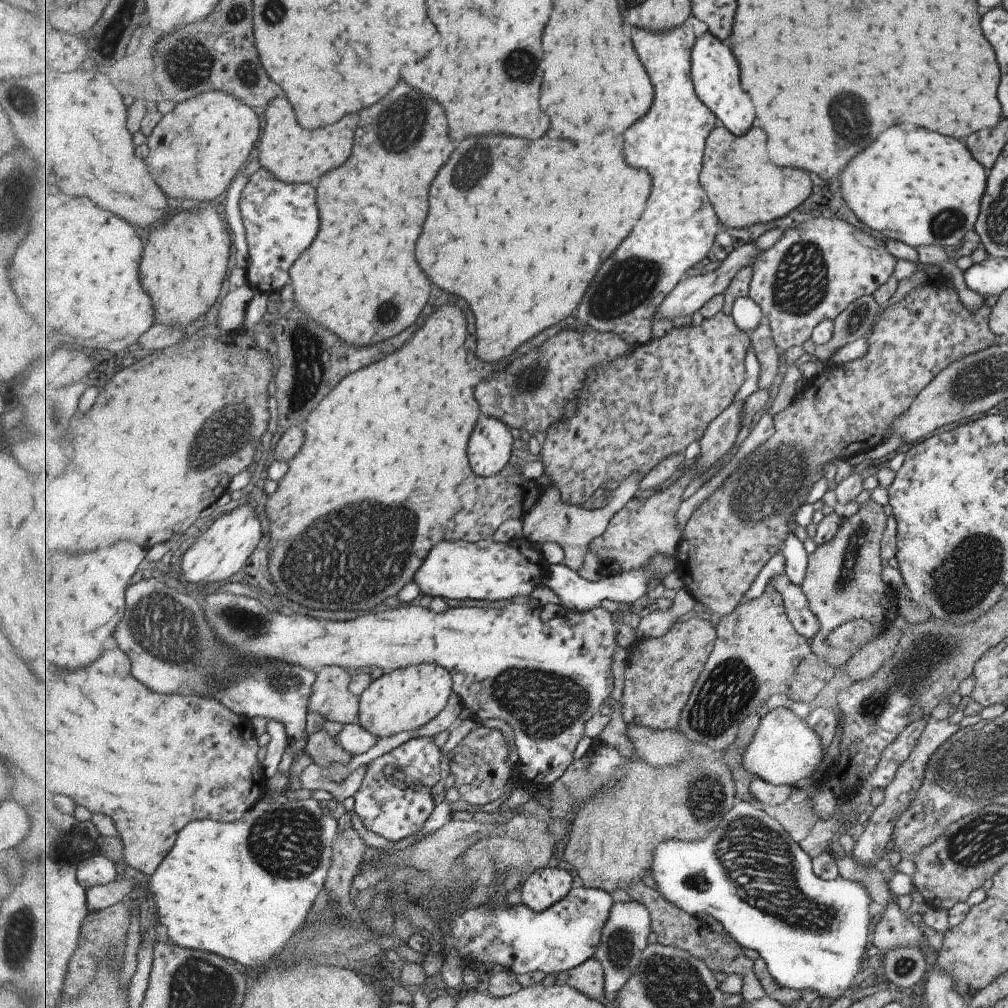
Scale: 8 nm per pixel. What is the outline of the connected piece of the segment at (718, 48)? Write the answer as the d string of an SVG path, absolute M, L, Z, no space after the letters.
M712 31L699 38L693 55L693 79L699 97L717 114L732 132L738 136L748 134L754 128L756 106L752 102L752 96L742 86L742 68L740 62L730 46L726 46Z

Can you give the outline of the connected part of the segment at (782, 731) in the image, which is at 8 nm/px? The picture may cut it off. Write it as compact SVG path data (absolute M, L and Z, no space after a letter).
M778 707L761 719L750 751L744 756L744 767L774 785L796 787L802 785L819 765L820 756L820 738L807 721L788 707Z

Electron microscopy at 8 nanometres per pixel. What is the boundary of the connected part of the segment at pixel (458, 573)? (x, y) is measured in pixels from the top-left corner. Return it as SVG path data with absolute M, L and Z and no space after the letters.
M523 535L521 538L507 543L494 542L492 539L478 541L473 543L470 541L459 540L447 541L437 544L428 555L426 562L423 564L418 576L415 578L415 583L423 595L437 597L452 598L458 600L514 600L518 596L529 596L536 590L536 586L540 583L544 584L544 577L549 572L549 562L545 554L540 552L540 546L533 545L531 541L526 540Z

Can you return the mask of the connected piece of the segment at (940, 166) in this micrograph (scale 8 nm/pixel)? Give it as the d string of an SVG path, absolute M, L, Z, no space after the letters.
M892 126L888 130L884 130L868 148L864 148L864 152L860 152L856 158L852 158L852 164L848 164L848 168L844 168L844 172L840 174L840 192L844 202L848 208L856 214L857 218L862 220L866 226L870 226L874 232L880 232L884 238L902 241L911 247L919 246L954 246L964 238L966 232L975 230L974 225L979 215L982 197L985 196L985 188L987 185L988 170L984 168L972 154L956 140L956 138L948 138L948 136L940 136L936 132L928 132L928 130L920 130L918 126Z

